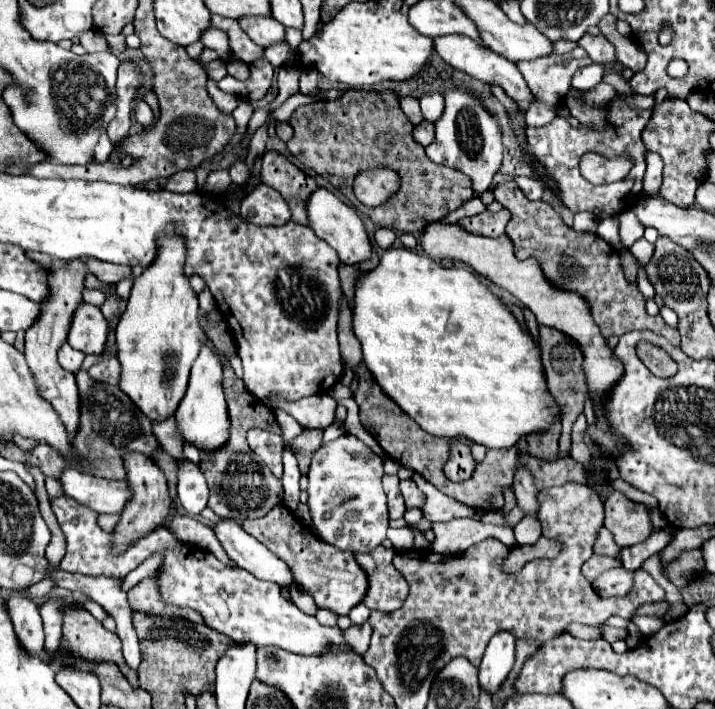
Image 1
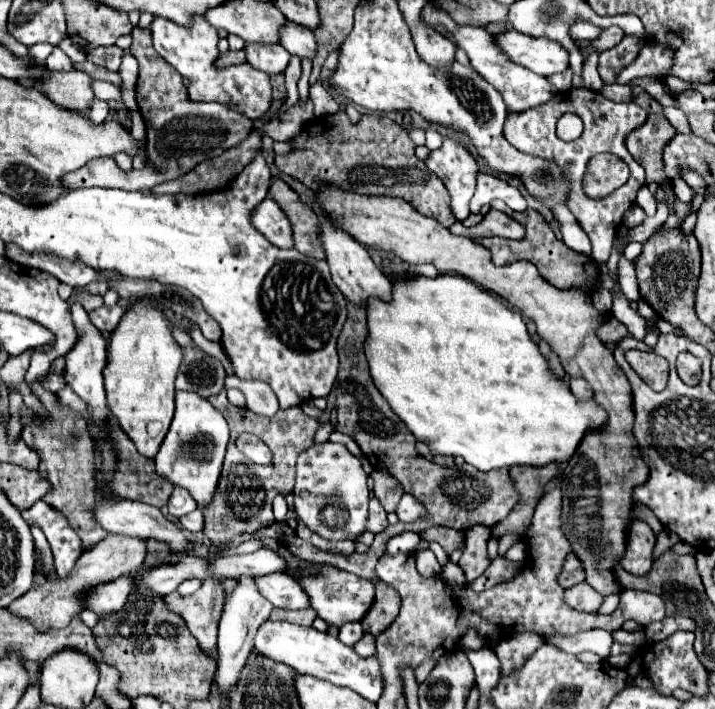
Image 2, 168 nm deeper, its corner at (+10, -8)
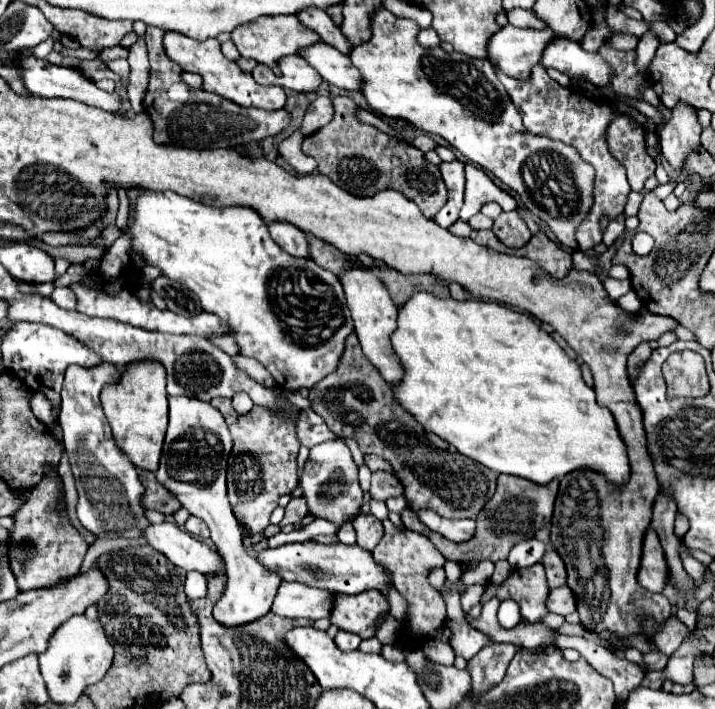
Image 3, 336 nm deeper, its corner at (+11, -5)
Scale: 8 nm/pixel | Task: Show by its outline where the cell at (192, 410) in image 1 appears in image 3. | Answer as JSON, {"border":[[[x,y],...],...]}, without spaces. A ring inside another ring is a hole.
{"border":[[[169,397],[169,429],[155,477],[173,495],[177,495],[191,515],[201,517],[209,525],[211,539],[223,557],[227,571],[227,587],[213,609],[213,617],[223,627],[239,627],[269,613],[281,577],[269,573],[259,561],[255,561],[255,557],[247,555],[241,543],[241,527],[233,517],[225,489],[229,453],[231,435],[227,423],[213,405],[191,397]]]}

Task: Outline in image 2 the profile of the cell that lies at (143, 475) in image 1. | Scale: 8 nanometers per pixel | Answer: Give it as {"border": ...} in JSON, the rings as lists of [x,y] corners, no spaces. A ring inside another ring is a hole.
{"border":[[[110,534],[106,540],[102,540],[94,548],[86,550],[78,558],[74,572],[70,572],[70,576],[66,580],[58,578],[58,580],[46,580],[40,586],[34,584],[30,588],[30,592],[26,596],[14,600],[14,604],[10,604],[8,610],[14,616],[20,616],[20,618],[28,620],[30,624],[34,624],[34,628],[38,628],[38,632],[46,632],[50,628],[64,628],[74,616],[78,616],[84,610],[86,592],[90,592],[98,584],[116,580],[116,576],[138,572],[138,568],[144,562],[144,556],[146,556],[146,540]]]}

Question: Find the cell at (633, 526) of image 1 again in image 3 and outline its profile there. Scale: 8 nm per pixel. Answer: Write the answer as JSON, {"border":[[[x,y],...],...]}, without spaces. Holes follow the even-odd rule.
{"border":[[[651,527],[647,529],[643,539],[643,555],[637,579],[651,593],[661,593],[667,583],[667,565],[663,559],[663,549],[659,545],[657,533]]]}

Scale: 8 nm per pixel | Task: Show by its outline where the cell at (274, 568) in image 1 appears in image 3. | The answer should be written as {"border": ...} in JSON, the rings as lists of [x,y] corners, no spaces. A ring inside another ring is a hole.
{"border":[[[281,581],[271,611],[281,617],[305,617],[317,621],[329,617],[331,593],[301,583]]]}

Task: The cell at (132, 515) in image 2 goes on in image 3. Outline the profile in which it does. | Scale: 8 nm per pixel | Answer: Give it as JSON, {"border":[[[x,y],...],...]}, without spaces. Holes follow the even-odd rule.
{"border":[[[151,523],[143,529],[143,539],[163,553],[173,565],[183,567],[185,571],[199,571],[199,573],[219,573],[225,571],[221,555],[211,551],[205,543],[181,531],[173,523]]]}

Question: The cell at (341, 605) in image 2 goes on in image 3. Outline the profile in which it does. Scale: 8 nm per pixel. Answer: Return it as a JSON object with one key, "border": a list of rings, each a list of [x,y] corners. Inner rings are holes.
{"border":[[[367,589],[357,595],[333,593],[333,609],[329,619],[339,629],[357,633],[361,639],[369,639],[375,635],[377,621],[387,613],[387,599],[377,589]]]}

